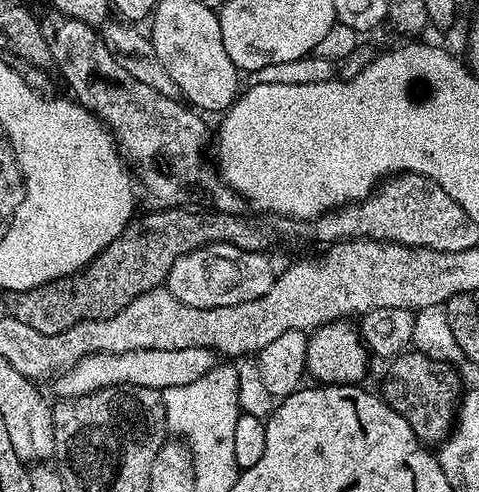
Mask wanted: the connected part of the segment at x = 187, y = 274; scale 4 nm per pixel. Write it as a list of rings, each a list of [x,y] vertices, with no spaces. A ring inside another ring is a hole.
[[[212,243],[203,247],[203,253],[207,257],[211,257],[211,263],[217,267],[195,267],[193,261],[187,256],[179,257],[179,261],[175,261],[175,265],[171,265],[171,273],[167,280],[169,291],[175,296],[179,297],[179,301],[183,301],[183,305],[191,305],[199,309],[211,309],[212,307],[222,307],[223,305],[239,305],[243,301],[255,301],[259,297],[263,297],[263,293],[267,293],[267,289],[271,289],[275,278],[275,270],[264,258],[266,257],[260,251],[244,251],[230,243]],[[199,269],[217,269],[217,271],[199,271]],[[229,269],[229,279],[225,277],[217,277],[217,285],[229,289],[227,293],[221,293],[213,287],[213,275],[223,275]],[[251,285],[251,297],[247,293]],[[239,289],[245,289],[243,293]]]

